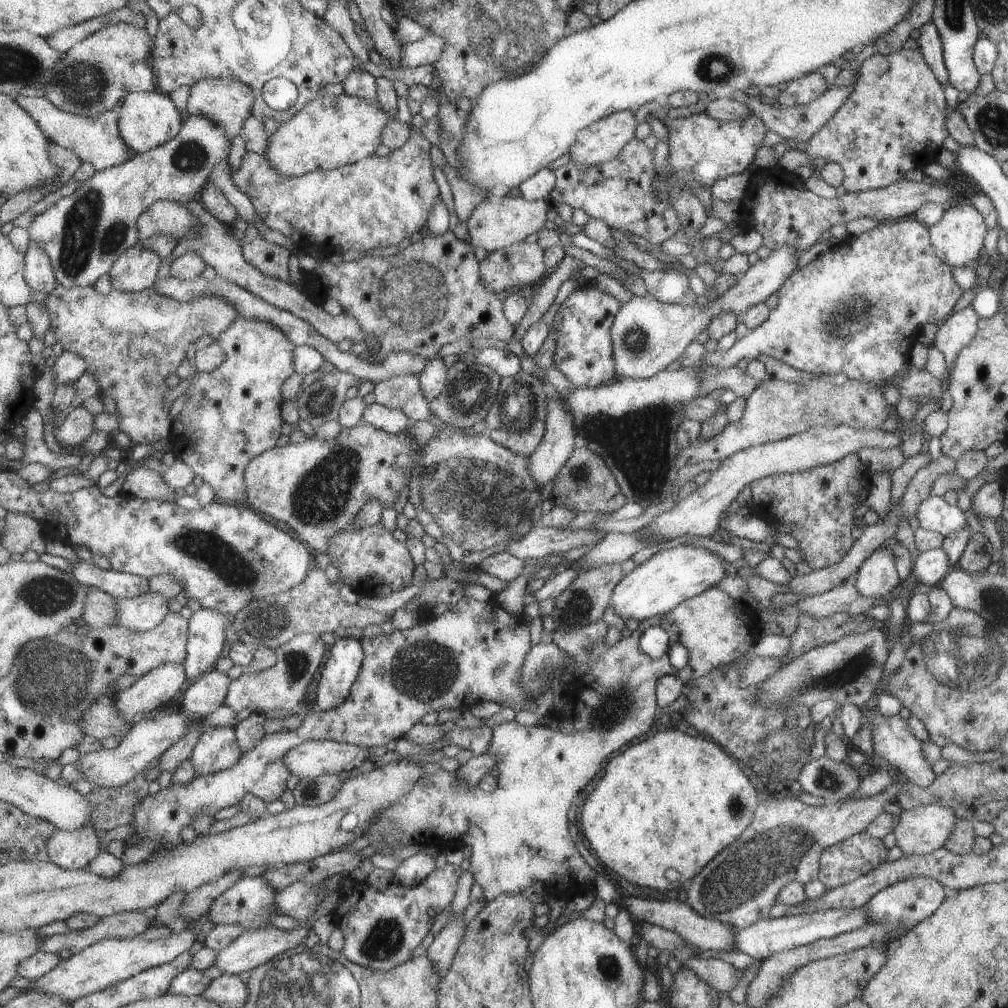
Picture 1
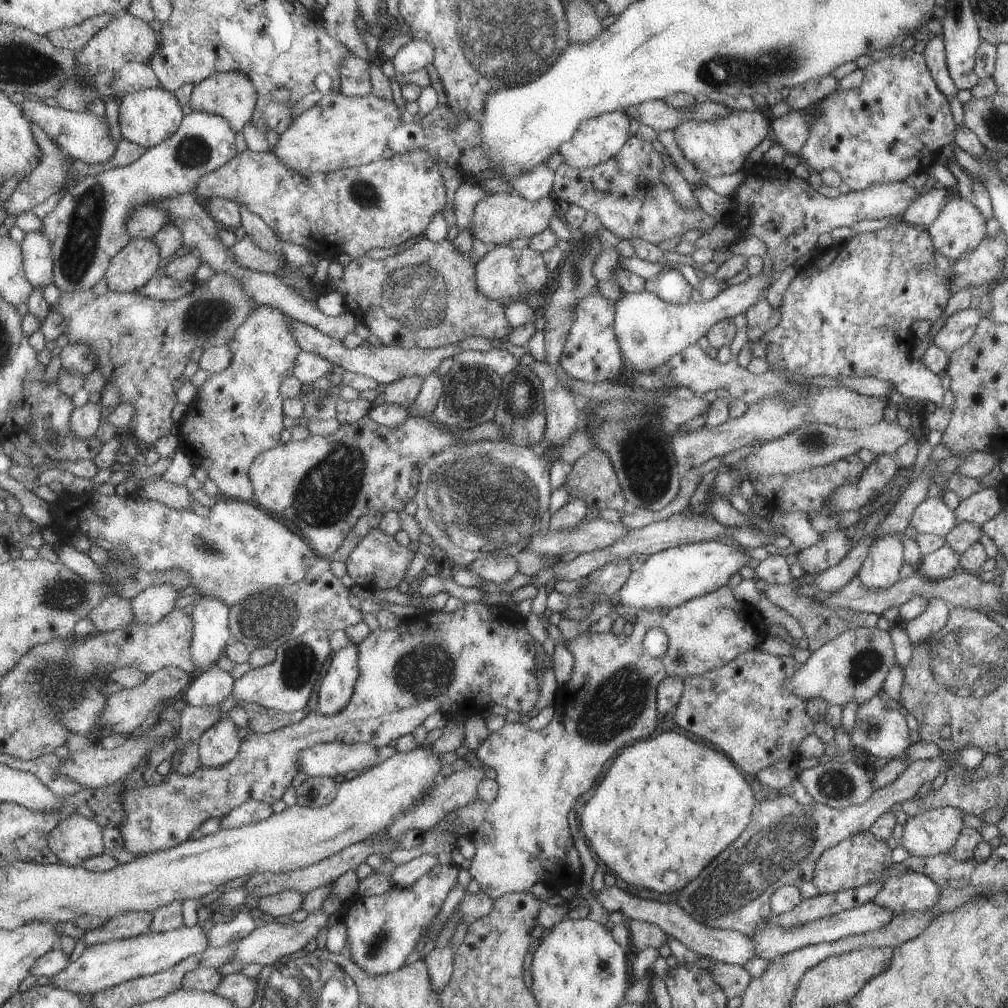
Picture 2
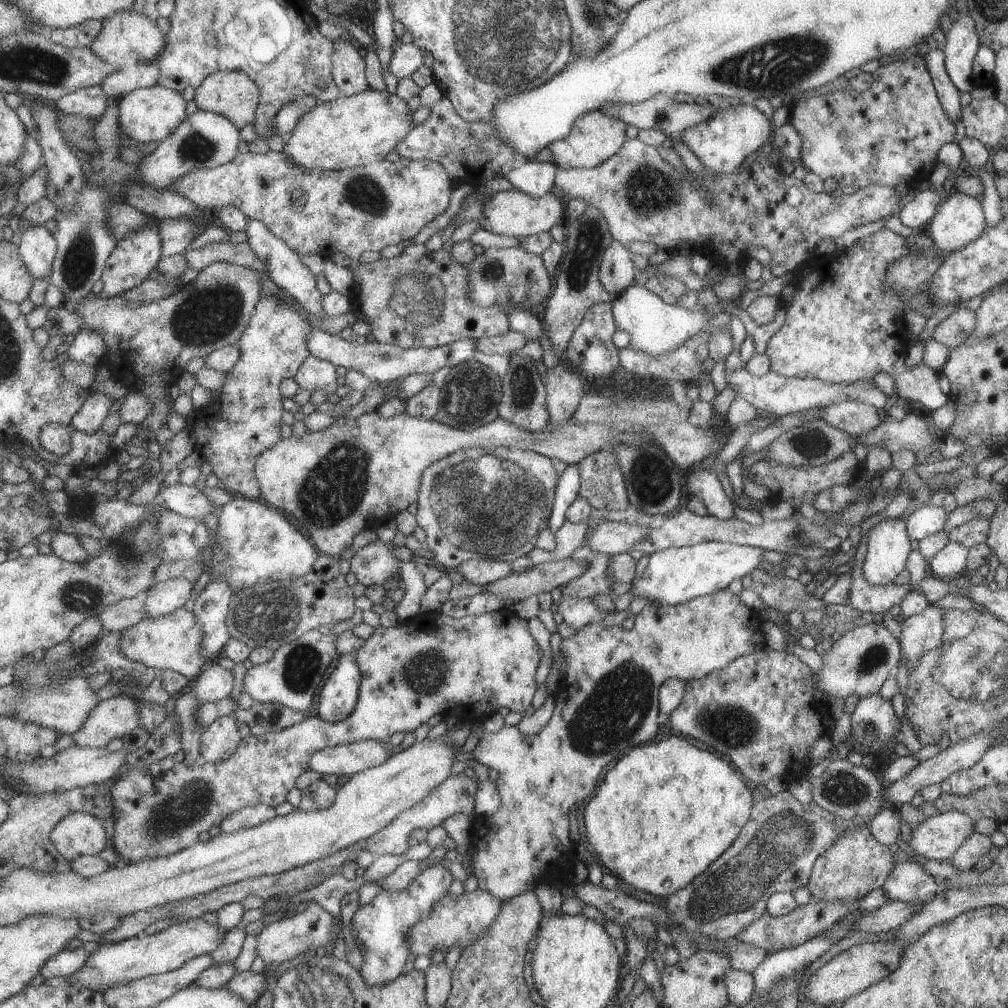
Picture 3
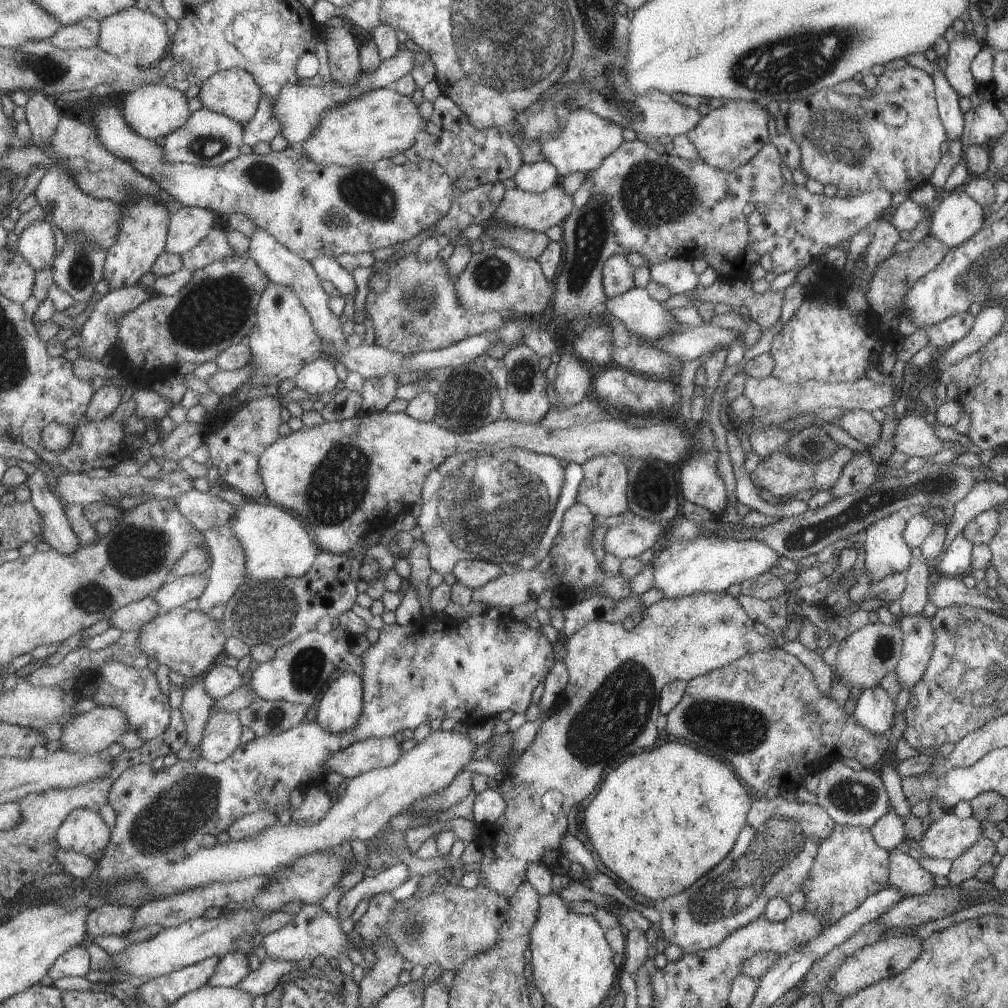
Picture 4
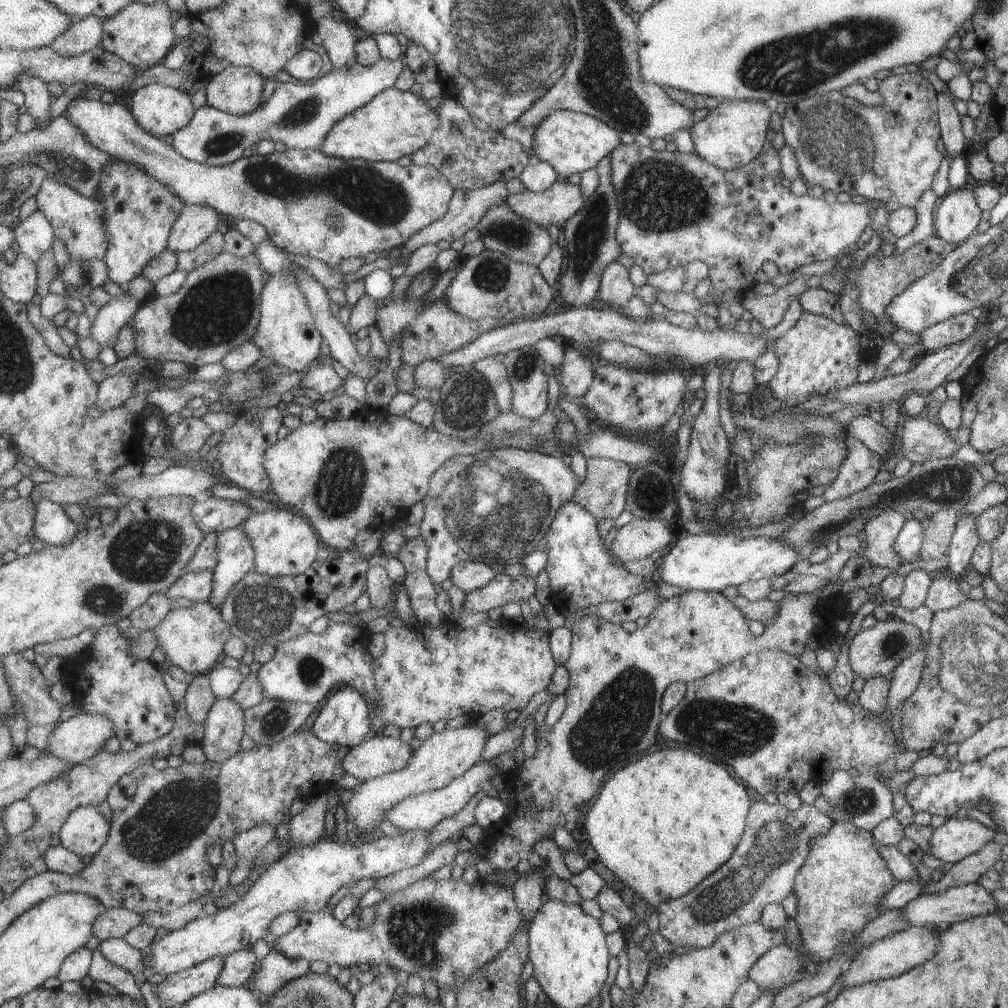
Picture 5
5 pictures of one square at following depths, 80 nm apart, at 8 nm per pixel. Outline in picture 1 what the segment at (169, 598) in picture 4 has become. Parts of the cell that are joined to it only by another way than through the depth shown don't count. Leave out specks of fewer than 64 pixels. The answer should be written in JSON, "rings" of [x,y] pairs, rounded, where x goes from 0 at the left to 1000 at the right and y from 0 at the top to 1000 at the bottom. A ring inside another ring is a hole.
{"rings":[[[150,585],[137,592],[116,594],[117,616],[114,620],[135,626],[147,626],[160,619],[168,607],[168,595]]]}

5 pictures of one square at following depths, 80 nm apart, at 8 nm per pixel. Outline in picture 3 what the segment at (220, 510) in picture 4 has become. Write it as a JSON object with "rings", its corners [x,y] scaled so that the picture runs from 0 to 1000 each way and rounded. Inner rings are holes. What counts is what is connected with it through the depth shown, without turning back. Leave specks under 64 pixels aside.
{"rings":[[[180,479],[176,482],[162,482],[158,486],[156,496],[160,503],[175,506],[178,511],[199,517],[200,520],[207,511],[215,514],[215,508],[219,504],[205,495],[201,487],[195,485],[193,481],[181,481]]]}

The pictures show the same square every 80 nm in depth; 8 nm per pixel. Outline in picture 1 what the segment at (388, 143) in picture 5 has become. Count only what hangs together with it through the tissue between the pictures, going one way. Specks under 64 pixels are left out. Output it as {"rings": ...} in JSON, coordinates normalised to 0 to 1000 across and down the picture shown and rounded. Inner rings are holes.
{"rings":[[[338,91],[335,95],[315,94],[303,102],[291,115],[286,118],[276,118],[273,130],[266,136],[266,142],[261,154],[266,162],[279,175],[299,175],[312,170],[333,168],[340,164],[353,162],[370,154],[370,150],[378,143],[380,126],[388,121],[383,109],[374,99],[363,100],[359,97],[344,95]]]}

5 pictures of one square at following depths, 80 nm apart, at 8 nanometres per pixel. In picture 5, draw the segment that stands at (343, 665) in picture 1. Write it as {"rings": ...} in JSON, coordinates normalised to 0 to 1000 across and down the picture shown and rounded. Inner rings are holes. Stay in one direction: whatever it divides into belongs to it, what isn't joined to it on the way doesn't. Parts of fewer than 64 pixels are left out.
{"rings":[[[340,680],[338,683],[332,684],[328,690],[320,694],[308,726],[320,736],[340,738],[346,743],[358,738],[368,726],[366,702],[362,692],[350,681]]]}

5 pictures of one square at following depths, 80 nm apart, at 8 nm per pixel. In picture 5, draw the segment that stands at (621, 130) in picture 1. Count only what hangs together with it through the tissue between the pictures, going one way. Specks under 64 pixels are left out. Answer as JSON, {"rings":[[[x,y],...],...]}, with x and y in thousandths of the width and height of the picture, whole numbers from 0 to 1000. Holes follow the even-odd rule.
{"rings":[[[560,110],[546,111],[537,122],[530,127],[528,148],[532,159],[545,162],[554,173],[556,179],[563,179],[566,173],[576,172],[591,163],[614,143],[614,131],[590,116]]]}

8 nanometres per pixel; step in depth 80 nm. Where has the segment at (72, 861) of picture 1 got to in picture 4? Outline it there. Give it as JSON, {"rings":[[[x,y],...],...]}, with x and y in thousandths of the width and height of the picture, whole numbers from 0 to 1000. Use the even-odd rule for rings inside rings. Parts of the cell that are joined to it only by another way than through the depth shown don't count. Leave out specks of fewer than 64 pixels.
{"rings":[[[74,803],[58,823],[61,842],[90,849],[103,844],[109,836],[111,823],[100,808],[92,803]]]}

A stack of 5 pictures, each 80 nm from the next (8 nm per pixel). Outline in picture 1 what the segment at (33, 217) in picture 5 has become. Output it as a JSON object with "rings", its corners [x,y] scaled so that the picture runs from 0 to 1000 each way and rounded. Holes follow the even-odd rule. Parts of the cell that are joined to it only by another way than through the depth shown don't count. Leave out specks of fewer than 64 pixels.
{"rings":[[[29,238],[26,248],[26,279],[32,288],[51,292],[58,286],[58,278],[52,258],[45,247],[36,240]]]}

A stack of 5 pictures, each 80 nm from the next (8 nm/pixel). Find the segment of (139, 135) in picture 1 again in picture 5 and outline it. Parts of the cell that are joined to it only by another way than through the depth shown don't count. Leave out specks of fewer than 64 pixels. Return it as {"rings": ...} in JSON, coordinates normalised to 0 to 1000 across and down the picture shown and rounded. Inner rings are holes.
{"rings":[[[149,83],[130,93],[128,107],[152,135],[167,138],[191,117],[191,105],[183,89]]]}

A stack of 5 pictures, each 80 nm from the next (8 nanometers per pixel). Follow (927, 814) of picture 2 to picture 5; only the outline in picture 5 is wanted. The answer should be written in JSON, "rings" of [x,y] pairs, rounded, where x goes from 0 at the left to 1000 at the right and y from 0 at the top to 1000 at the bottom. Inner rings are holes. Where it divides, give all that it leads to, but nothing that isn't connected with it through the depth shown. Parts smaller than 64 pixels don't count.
{"rings":[[[969,810],[942,813],[924,822],[922,839],[925,849],[936,855],[949,856],[958,849],[967,847],[984,833],[987,822]]]}

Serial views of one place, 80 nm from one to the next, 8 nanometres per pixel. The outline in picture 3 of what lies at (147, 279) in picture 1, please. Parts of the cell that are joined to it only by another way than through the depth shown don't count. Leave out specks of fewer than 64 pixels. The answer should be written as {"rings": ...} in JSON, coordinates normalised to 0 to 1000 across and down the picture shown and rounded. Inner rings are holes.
{"rings":[[[150,221],[139,229],[130,229],[122,238],[117,240],[116,246],[110,251],[105,260],[105,266],[101,274],[102,287],[98,294],[114,295],[118,291],[129,289],[137,282],[144,280],[146,274],[157,266],[161,257],[162,239],[159,231],[159,223]]]}

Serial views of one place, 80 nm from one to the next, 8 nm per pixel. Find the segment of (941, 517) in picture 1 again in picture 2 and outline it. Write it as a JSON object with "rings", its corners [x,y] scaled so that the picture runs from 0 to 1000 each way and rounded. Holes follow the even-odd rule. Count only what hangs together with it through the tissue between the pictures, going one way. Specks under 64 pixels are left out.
{"rings":[[[924,493],[907,504],[901,521],[910,529],[938,533],[947,520],[946,506],[939,504],[933,493]]]}

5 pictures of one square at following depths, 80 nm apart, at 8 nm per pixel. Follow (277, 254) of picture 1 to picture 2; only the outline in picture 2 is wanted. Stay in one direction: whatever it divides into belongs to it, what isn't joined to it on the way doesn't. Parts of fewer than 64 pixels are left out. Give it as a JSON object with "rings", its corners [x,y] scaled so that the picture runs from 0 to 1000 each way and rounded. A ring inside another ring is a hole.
{"rings":[[[245,232],[237,240],[233,239],[226,249],[235,263],[258,271],[269,271],[276,274],[278,262],[283,261],[281,253],[259,248]]]}

